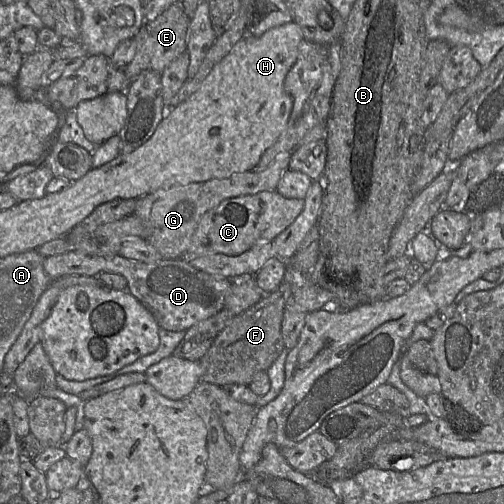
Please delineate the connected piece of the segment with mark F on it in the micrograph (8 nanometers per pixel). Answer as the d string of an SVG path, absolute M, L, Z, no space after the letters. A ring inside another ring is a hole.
M287 265L284 281L276 291L264 294L254 306L234 316L200 360L203 369L201 382L221 387L229 384L250 385L257 372L268 370L285 348L281 335L284 311L291 302L294 287L299 286L303 279L301 272Z

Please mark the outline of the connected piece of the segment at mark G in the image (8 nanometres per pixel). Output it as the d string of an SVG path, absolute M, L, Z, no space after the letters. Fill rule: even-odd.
M285 152L278 155L262 171L253 169L235 173L228 178L177 185L138 198L133 215L152 227L151 237L145 241L150 243L163 259L179 259L189 248L192 236L204 213L217 207L225 199L257 194L262 191L276 191L282 174L289 169L291 153Z

